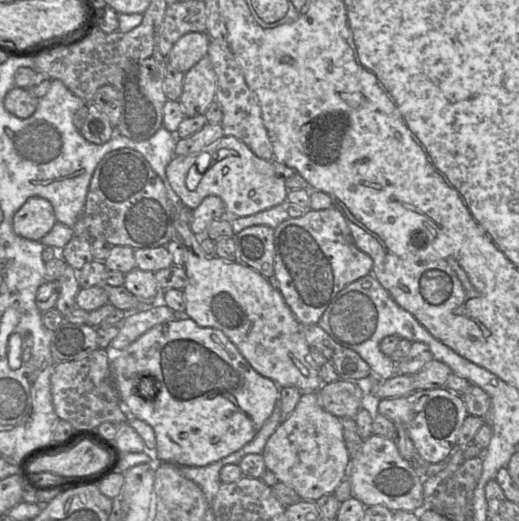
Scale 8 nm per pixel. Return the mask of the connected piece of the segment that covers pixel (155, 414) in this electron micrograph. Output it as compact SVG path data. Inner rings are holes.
M191 318L173 319L160 323L149 329L138 339L120 352L113 352L111 360L111 379L114 384L119 400L130 417L136 417L149 424L155 432L156 448L152 452L155 461L174 464L176 466L206 466L238 451L249 443L259 432L266 420L271 416L275 406L279 403L280 387L272 380L263 377L248 363L238 348L219 329L201 327ZM143 377L152 377L158 385L158 394L155 399L147 401L137 394L137 386Z

